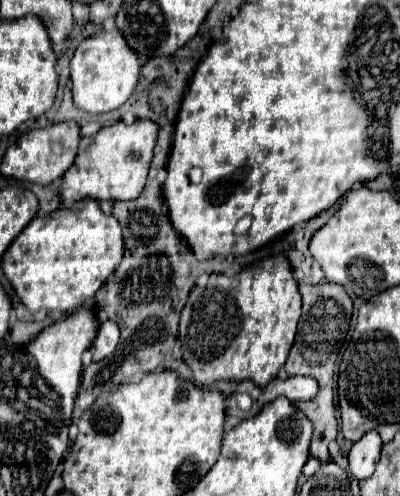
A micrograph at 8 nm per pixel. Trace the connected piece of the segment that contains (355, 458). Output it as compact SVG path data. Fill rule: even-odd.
M371 430L361 440L357 440L349 450L349 468L357 480L367 480L375 472L375 464L381 454L381 436Z

